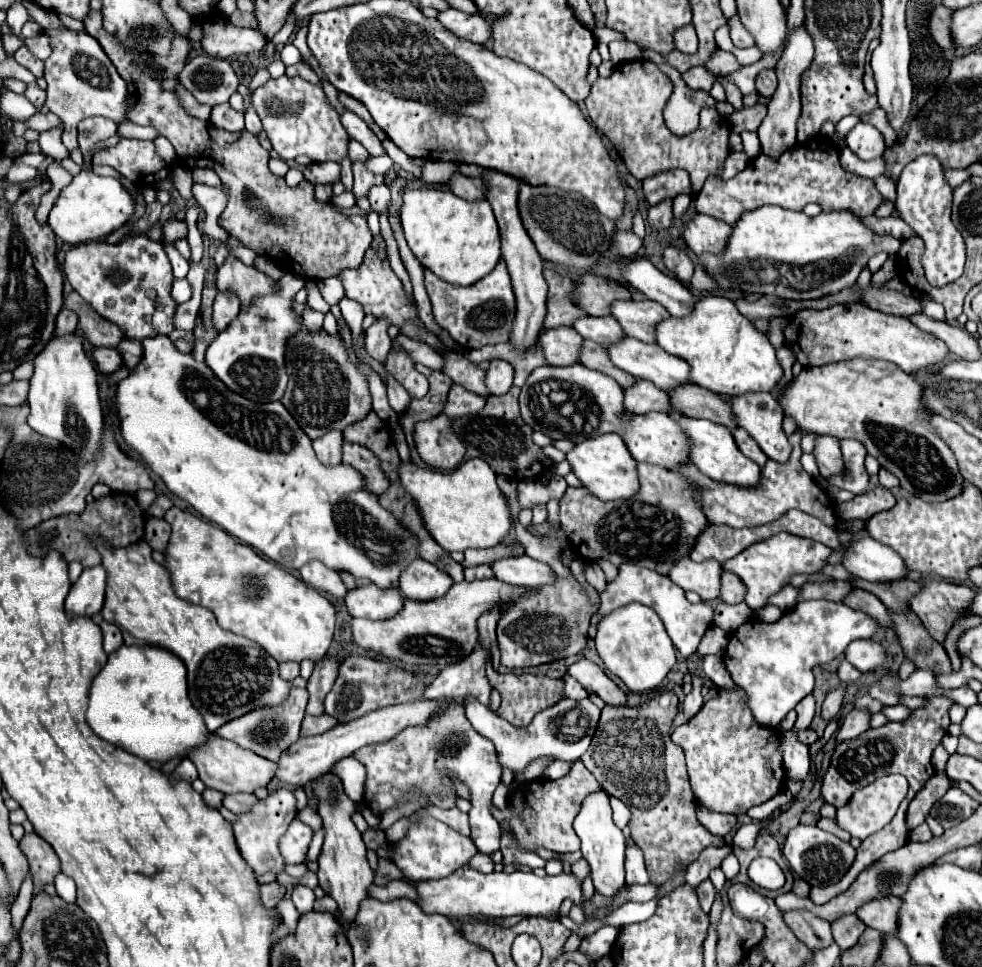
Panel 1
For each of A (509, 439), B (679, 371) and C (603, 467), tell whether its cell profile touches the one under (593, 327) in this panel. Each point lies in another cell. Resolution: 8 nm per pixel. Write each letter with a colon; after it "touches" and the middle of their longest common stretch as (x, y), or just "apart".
A: apart
B: touches (615, 343)
C: apart

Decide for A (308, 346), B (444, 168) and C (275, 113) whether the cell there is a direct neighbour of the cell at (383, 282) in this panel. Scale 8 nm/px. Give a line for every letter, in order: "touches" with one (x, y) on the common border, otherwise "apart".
A: apart
B: apart
C: apart

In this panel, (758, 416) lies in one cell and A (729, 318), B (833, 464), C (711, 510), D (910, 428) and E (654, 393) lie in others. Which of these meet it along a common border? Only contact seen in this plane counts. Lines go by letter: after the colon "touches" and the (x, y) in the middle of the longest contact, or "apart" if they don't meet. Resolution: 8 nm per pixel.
A: touches (752, 391)
B: apart
C: touches (789, 456)
D: touches (780, 404)
E: apart

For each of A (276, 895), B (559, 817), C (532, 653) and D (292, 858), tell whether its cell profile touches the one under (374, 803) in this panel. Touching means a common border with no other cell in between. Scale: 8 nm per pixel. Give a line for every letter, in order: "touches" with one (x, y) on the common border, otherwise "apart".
A: apart
B: touches (493, 815)
C: apart
D: apart

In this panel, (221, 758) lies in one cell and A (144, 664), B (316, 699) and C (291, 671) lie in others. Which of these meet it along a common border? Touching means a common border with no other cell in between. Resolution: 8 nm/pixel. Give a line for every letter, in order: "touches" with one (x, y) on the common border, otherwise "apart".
A: touches (199, 747)
B: apart
C: apart

